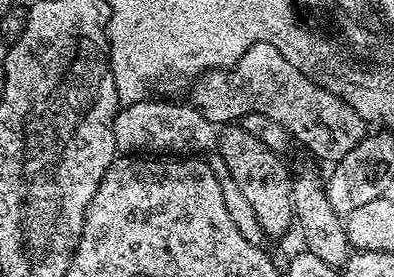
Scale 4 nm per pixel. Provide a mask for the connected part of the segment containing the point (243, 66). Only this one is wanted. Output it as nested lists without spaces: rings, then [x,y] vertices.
[[[257,43],[230,67],[220,71],[207,71],[193,80],[189,102],[210,123],[230,125],[248,113],[264,113],[272,121],[280,121],[291,140],[314,147],[327,155],[330,161],[343,159],[368,134],[368,124],[355,109],[336,93],[317,87],[281,51],[278,43]]]

